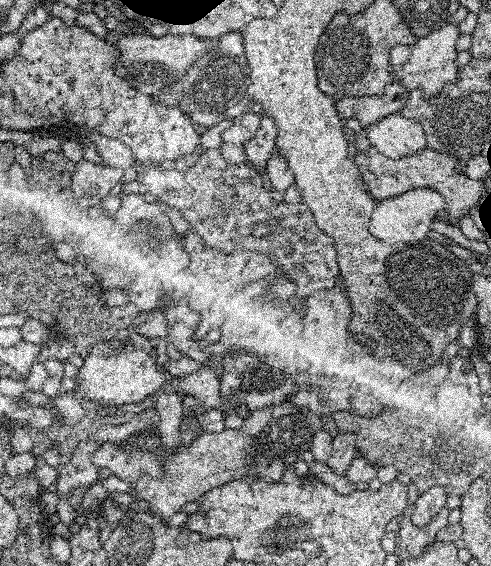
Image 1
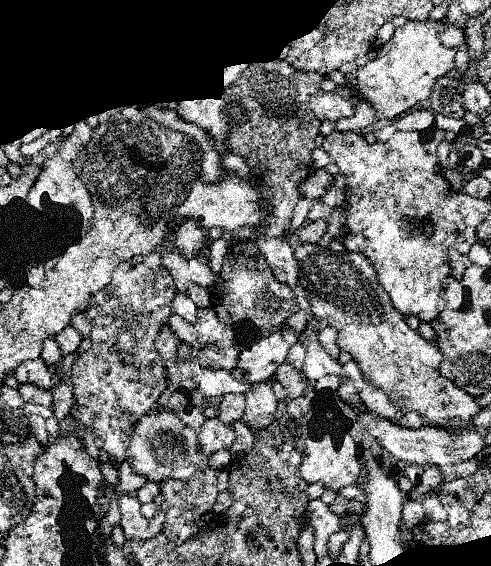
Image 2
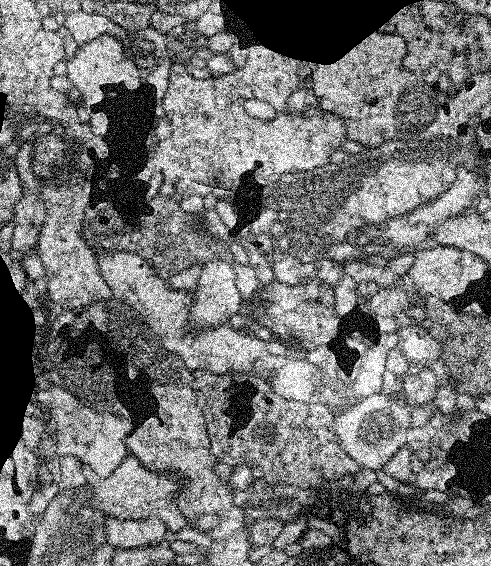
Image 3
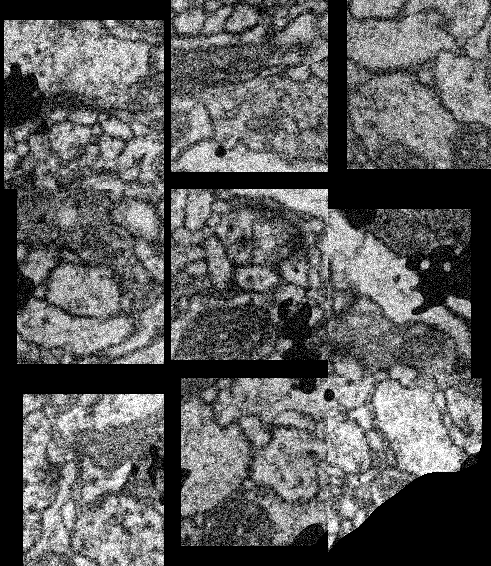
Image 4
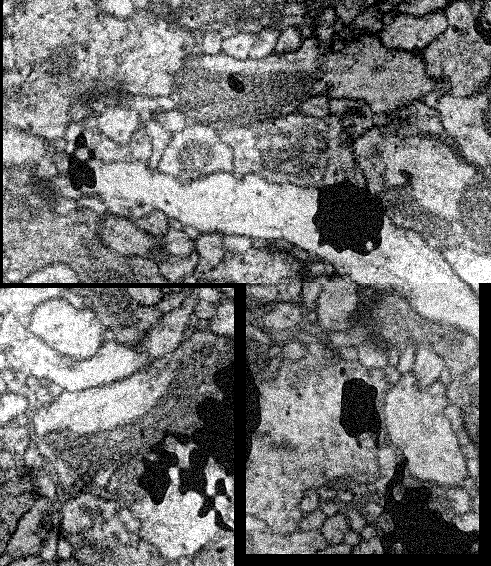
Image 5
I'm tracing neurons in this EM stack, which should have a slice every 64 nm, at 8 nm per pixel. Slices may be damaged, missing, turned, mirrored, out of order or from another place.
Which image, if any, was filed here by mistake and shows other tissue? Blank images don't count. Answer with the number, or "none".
none

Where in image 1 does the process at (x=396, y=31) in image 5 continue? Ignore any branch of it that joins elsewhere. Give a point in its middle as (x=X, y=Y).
(x=397, y=137)

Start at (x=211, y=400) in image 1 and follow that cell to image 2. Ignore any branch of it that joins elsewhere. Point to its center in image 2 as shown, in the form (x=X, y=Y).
(x=297, y=355)

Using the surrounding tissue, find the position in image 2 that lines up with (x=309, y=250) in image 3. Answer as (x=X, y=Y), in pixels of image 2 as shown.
(x=312, y=284)

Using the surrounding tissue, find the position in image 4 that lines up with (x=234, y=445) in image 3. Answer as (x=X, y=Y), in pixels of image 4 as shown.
(x=308, y=99)

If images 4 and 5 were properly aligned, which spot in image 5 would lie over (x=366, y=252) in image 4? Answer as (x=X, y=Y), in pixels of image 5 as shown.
(x=406, y=255)

